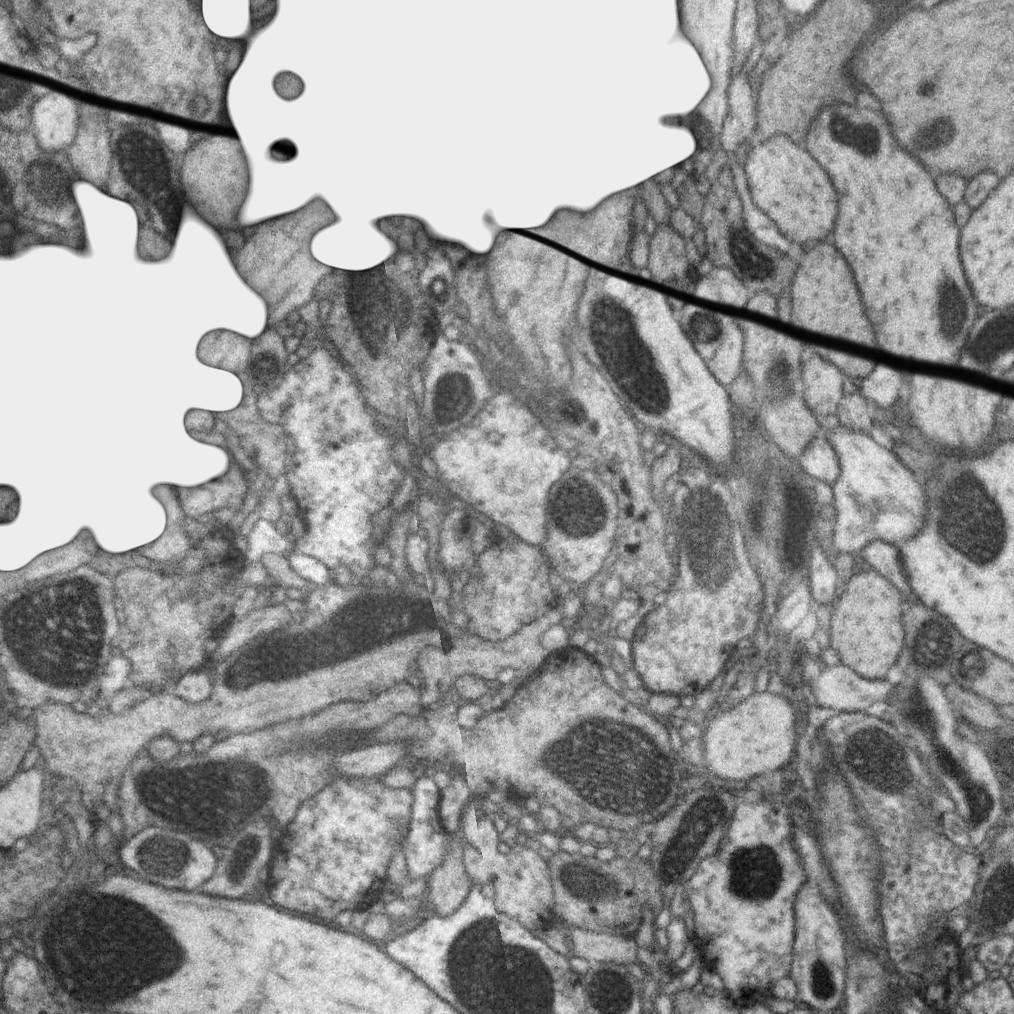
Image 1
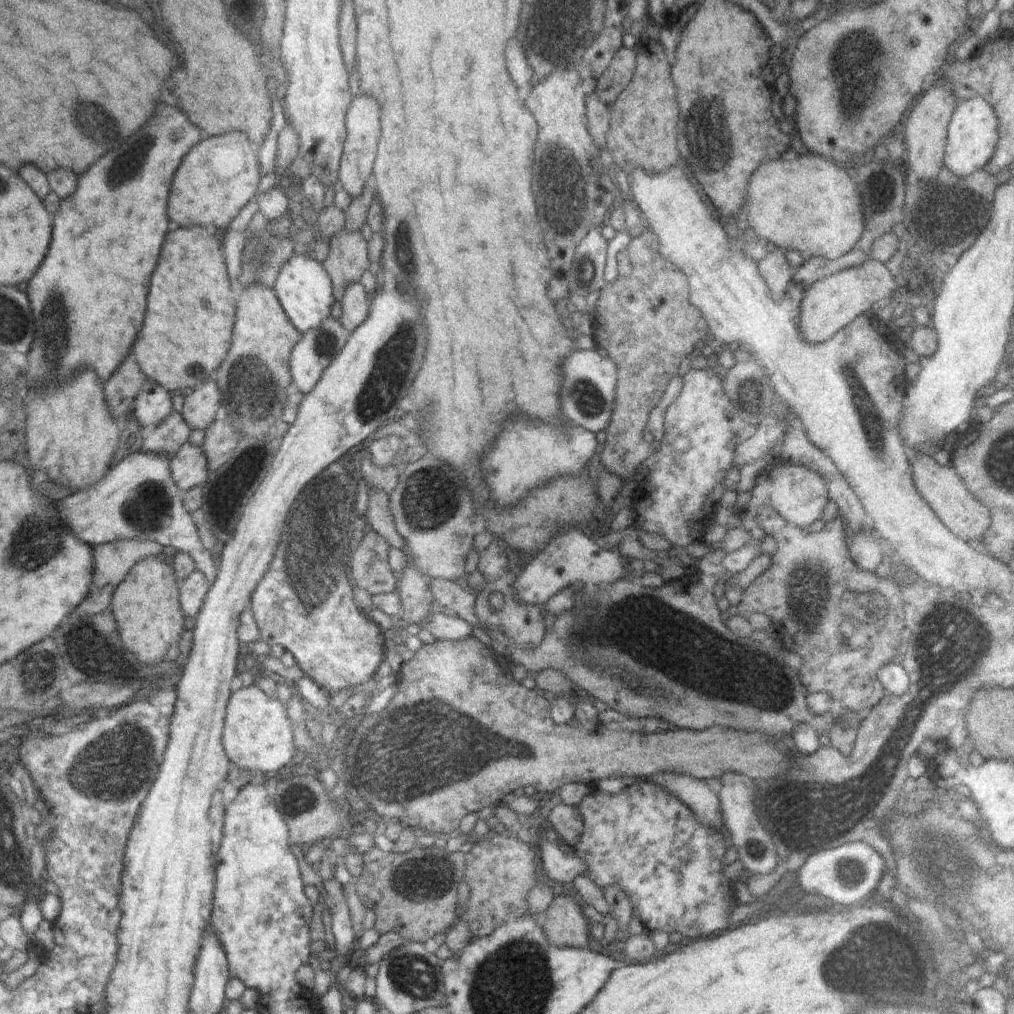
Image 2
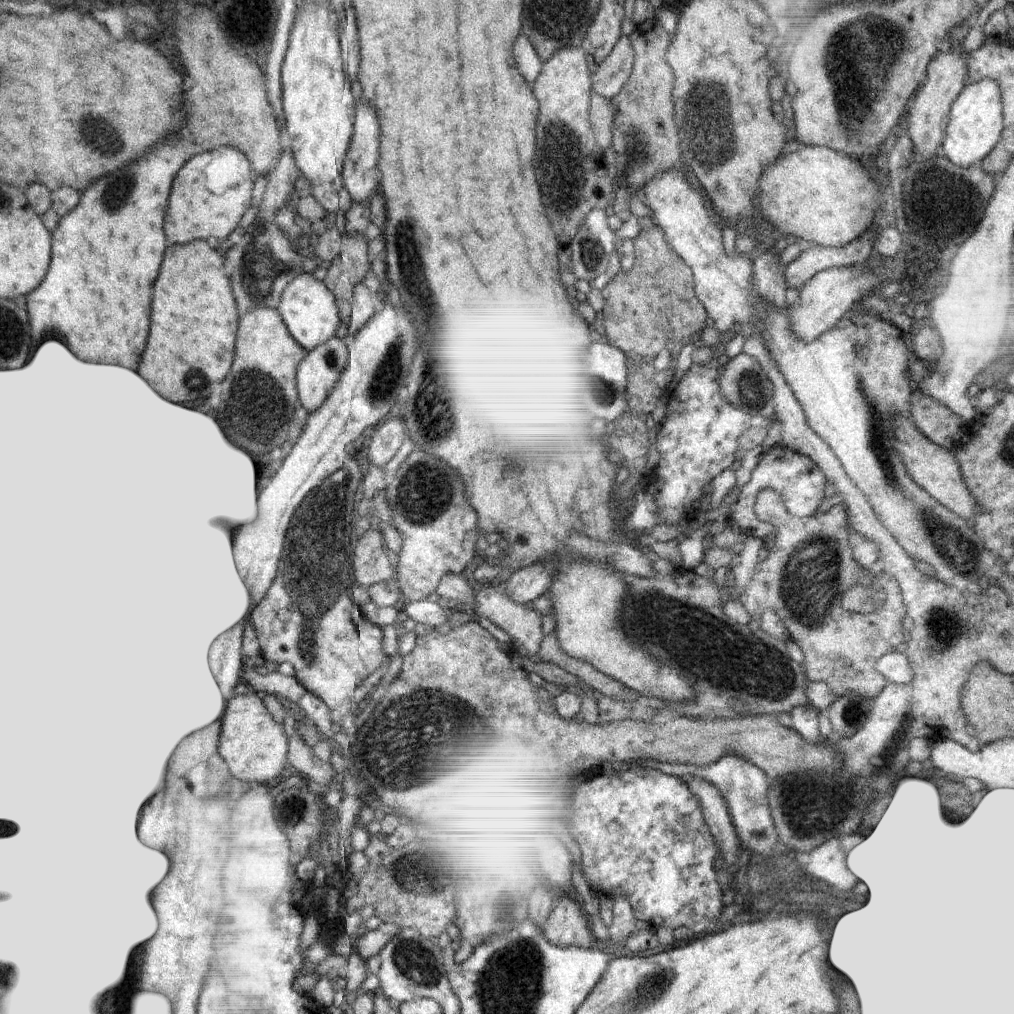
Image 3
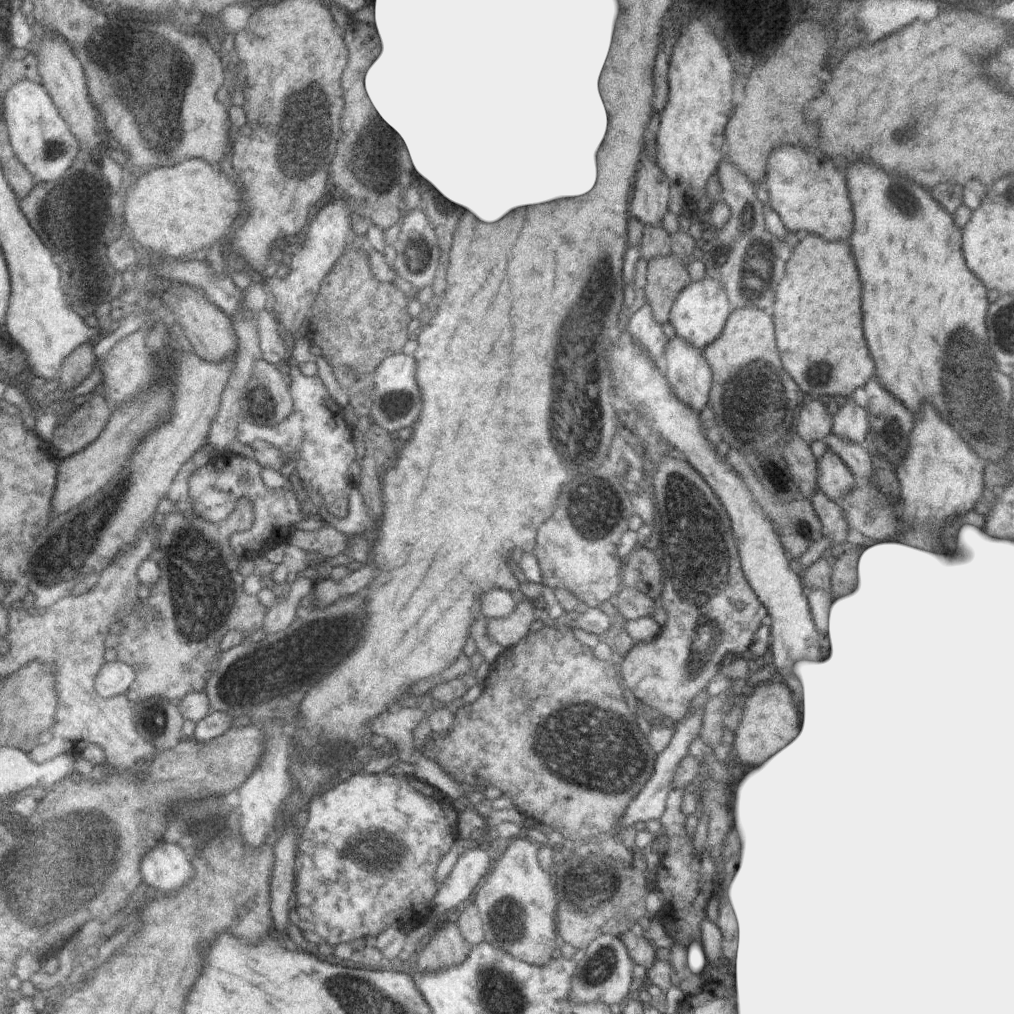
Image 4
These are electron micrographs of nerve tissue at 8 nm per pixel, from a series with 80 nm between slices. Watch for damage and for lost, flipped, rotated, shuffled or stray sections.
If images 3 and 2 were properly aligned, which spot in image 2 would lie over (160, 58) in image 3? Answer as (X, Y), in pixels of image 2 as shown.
(160, 48)

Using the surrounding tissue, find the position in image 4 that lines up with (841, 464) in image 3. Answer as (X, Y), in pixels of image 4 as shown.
(172, 474)

